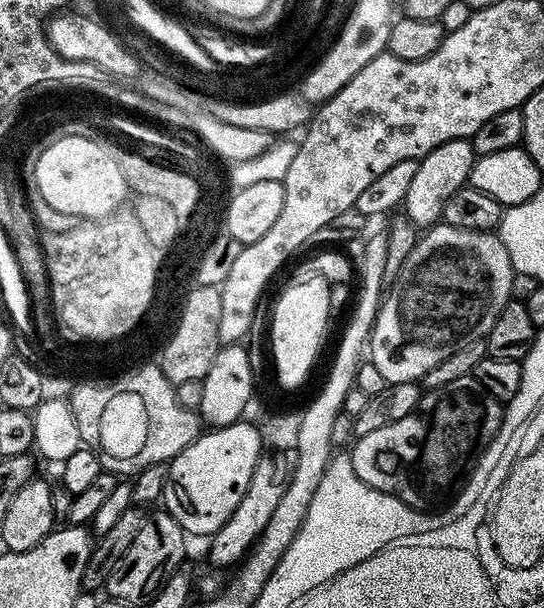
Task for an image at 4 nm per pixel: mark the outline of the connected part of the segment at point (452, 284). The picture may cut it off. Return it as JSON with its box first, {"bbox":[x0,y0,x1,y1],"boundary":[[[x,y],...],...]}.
{"bbox":[370,223,514,383],"boundary":[[[437,223],[417,236],[414,251],[406,255],[402,271],[391,282],[386,296],[380,302],[380,310],[372,328],[370,359],[378,371],[382,371],[385,383],[419,382],[442,359],[454,355],[462,347],[487,338],[490,327],[502,315],[512,300],[511,281],[514,274],[512,260],[495,232],[462,231],[462,227],[450,227]]]}

